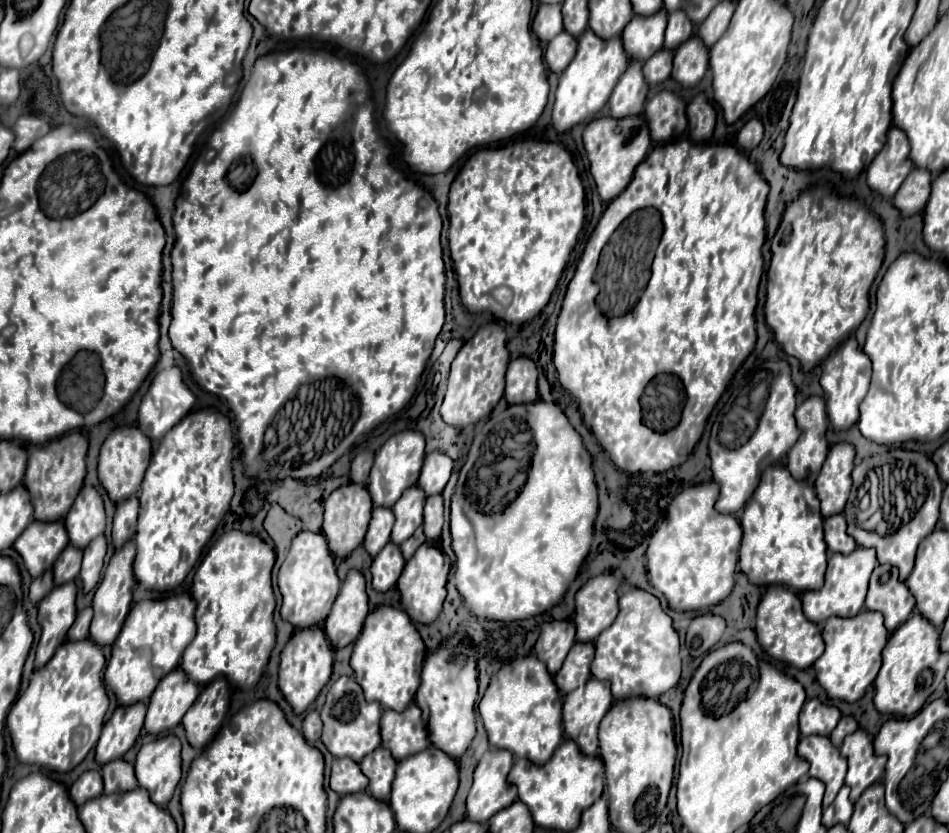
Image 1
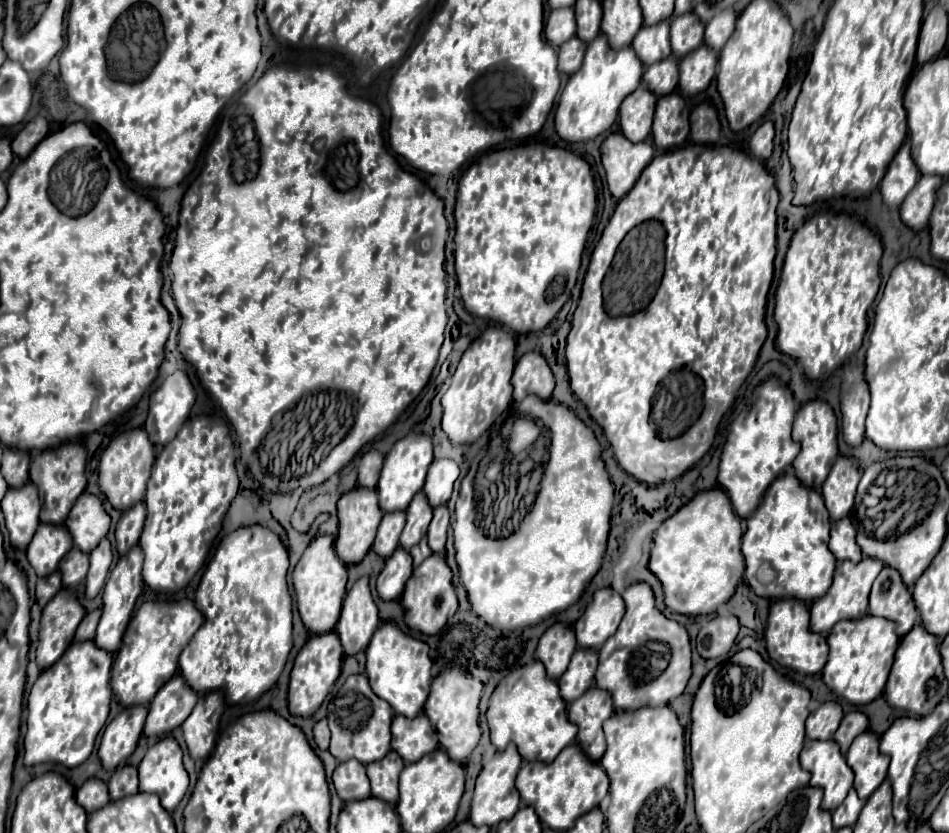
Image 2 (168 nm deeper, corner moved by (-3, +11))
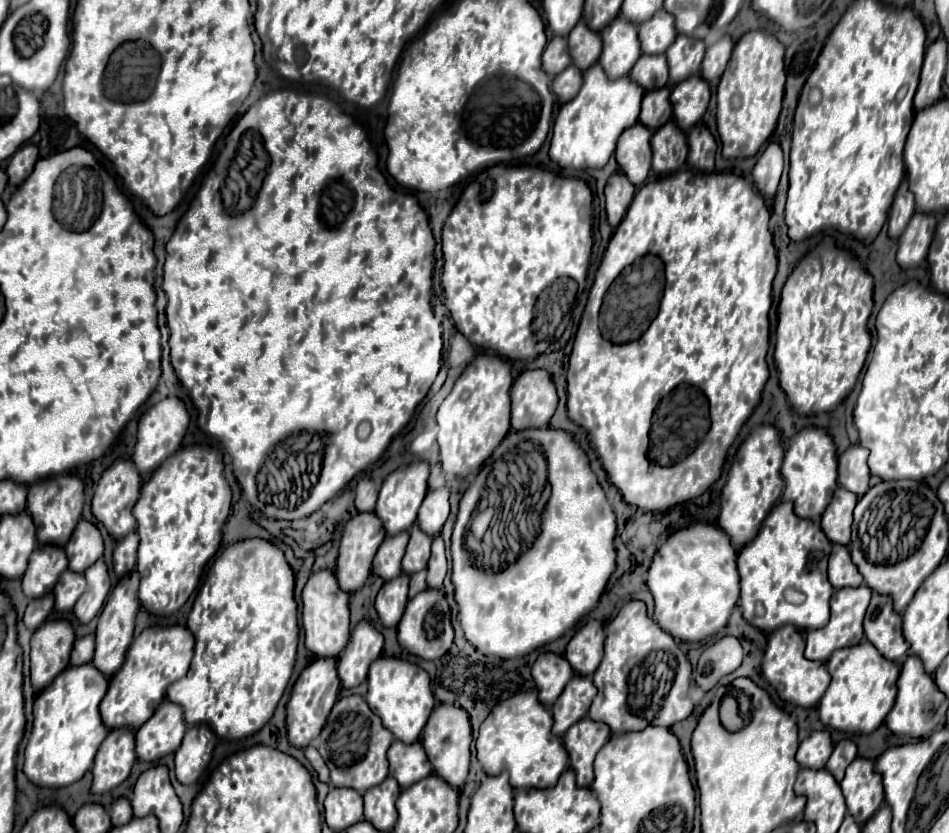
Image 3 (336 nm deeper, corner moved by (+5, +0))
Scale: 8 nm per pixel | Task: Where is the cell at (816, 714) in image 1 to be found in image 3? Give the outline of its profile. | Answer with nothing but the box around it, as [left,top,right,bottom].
[797,731,833,769]

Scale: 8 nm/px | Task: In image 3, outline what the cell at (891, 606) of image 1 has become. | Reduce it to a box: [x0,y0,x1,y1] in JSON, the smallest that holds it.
[863,593,909,661]

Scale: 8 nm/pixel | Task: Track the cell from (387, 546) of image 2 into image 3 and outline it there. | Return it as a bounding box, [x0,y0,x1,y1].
[373,531,409,581]

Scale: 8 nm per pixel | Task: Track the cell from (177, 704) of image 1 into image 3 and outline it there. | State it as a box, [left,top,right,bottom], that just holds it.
[137,701,187,761]

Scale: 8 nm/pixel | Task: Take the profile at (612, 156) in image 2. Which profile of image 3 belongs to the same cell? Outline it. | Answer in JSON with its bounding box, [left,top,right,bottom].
[605,173,637,229]

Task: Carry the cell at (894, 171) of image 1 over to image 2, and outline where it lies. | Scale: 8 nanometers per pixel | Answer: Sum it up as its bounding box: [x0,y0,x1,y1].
[879,138,919,206]

